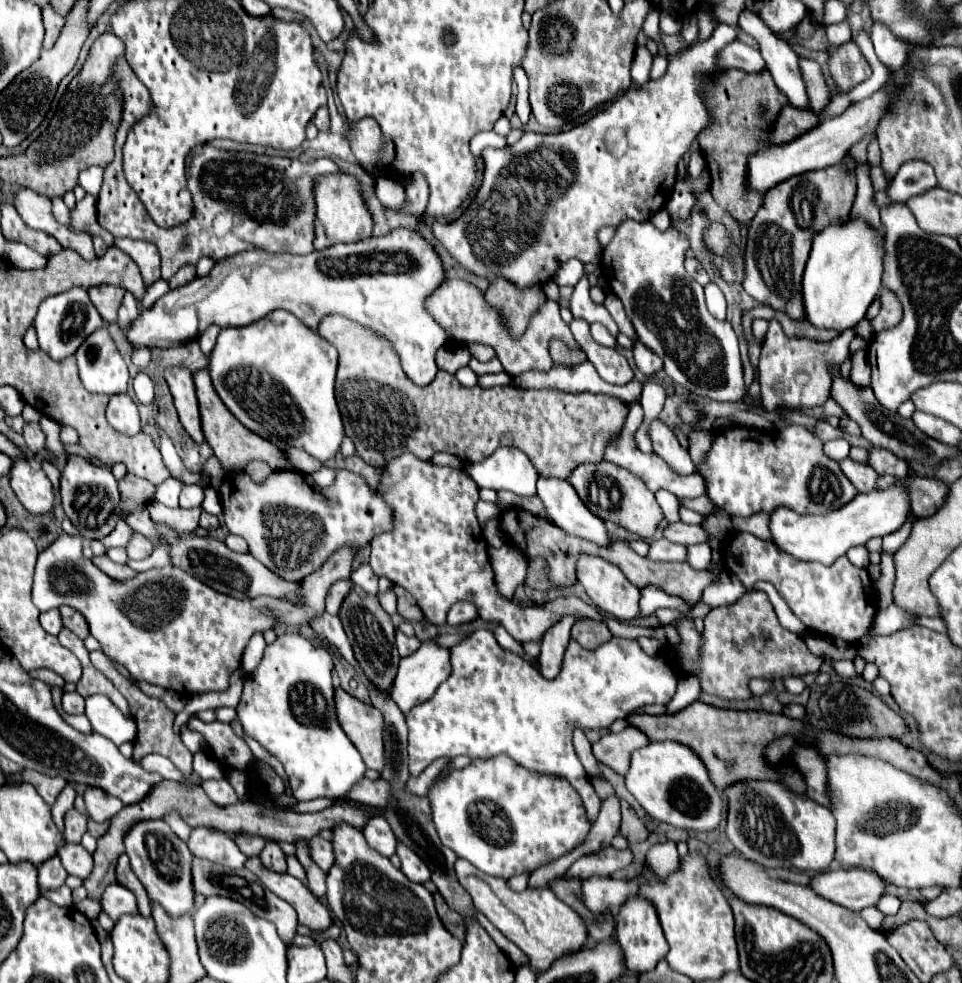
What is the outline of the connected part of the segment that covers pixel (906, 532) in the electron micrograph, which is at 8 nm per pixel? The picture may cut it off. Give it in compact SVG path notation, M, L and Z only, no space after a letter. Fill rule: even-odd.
M910 512L908 522L904 524L904 528L900 528L900 530L896 530L896 532L884 536L884 546L882 546L882 548L894 554L894 552L908 540L908 536L910 536L910 532L912 532L912 524L914 524L914 514Z

